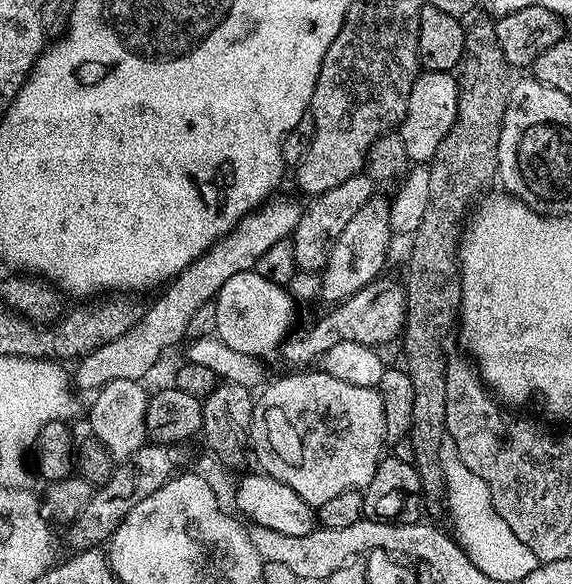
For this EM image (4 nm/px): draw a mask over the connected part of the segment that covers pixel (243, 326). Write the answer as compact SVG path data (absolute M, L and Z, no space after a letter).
M245 270L232 280L227 280L224 288L220 288L217 298L214 299L216 304L216 336L228 348L236 348L236 352L253 354L255 356L267 356L279 349L282 343L286 341L291 333L290 325L294 322L294 302L291 291L284 286L276 285L272 280L264 280L253 270Z

